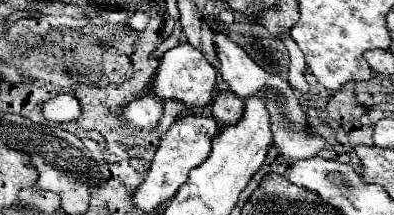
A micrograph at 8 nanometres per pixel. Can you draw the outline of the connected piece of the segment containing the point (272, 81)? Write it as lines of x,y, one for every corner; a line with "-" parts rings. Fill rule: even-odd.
217,34
217,36
213,36
213,42
217,46
217,58
219,58
217,70
221,72
223,82
227,84
227,90
243,100
249,100
249,96
255,96
255,94
263,94
265,106
271,116
273,146
279,148
279,154
285,158
287,166
295,164
297,160
305,160
309,156
319,156
319,152
329,146
329,142
321,134
313,132
313,128
309,126
307,114
305,114
303,106
299,104
299,98
295,96
295,92
287,80
283,80
279,74
271,74
265,68
261,68
259,64
255,64
247,56
247,52
241,46
237,46
233,40
229,40
227,36

